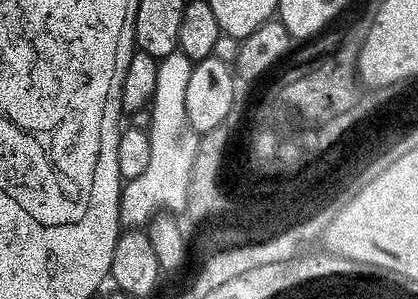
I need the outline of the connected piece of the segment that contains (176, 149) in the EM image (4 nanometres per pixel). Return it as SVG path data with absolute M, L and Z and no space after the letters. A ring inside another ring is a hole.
M174 52L158 61L158 87L150 106L152 118L146 122L150 139L150 163L138 179L127 182L120 191L120 223L124 227L144 227L161 211L187 210L188 192L198 155L201 134L186 119L186 86L194 62L182 52Z

